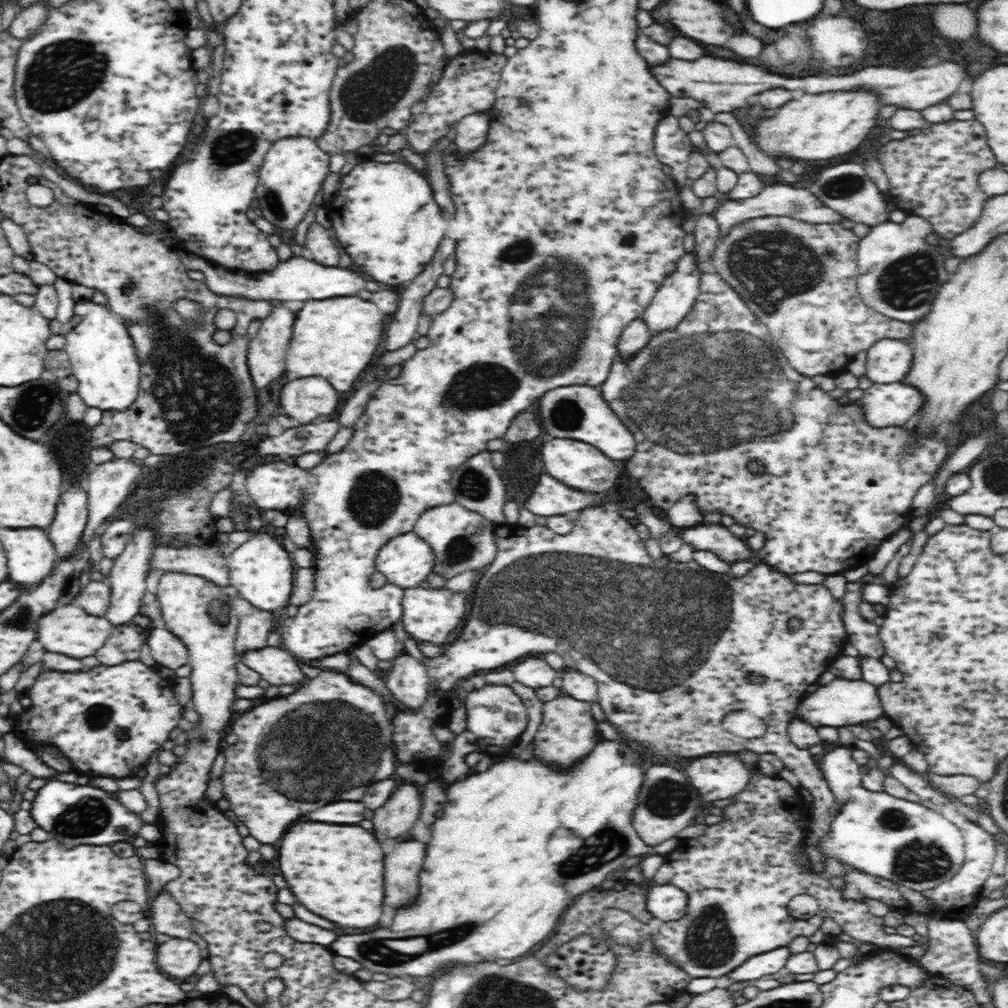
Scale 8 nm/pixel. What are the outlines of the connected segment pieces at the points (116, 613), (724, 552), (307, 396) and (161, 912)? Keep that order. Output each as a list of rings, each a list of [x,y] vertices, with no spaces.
[[[140,523],[136,526],[131,541],[127,547],[113,559],[114,565],[106,578],[106,584],[110,590],[110,601],[108,608],[104,612],[104,619],[110,623],[113,630],[118,630],[119,626],[127,625],[139,613],[140,604],[146,592],[146,582],[144,580],[144,572],[148,570],[148,556],[154,550],[152,544],[152,533],[149,532],[146,524]]]
[[[700,523],[700,526],[686,528],[682,532],[682,540],[692,544],[698,550],[710,550],[722,560],[732,563],[740,558],[752,558],[756,564],[760,561],[752,550],[748,550],[740,538],[736,538],[726,526],[722,524]]]
[[[324,378],[291,379],[283,388],[282,406],[300,425],[330,416],[340,406],[340,394]]]
[[[164,892],[149,908],[149,919],[153,935],[164,934],[164,936],[170,936],[171,940],[190,941],[190,938],[192,938],[188,917]]]

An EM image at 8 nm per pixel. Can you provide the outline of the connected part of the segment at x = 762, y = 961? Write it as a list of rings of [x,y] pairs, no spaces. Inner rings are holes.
[[[785,945],[748,960],[738,970],[728,975],[736,981],[747,982],[758,980],[761,977],[775,977],[784,972],[786,962],[792,954],[790,946]]]

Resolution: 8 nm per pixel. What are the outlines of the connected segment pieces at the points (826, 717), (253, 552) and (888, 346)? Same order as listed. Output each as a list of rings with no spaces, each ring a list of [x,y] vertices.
[[[836,676],[832,682],[816,685],[788,712],[794,724],[808,724],[813,730],[818,728],[840,728],[850,725],[870,725],[884,716],[878,689],[862,680],[852,680]]]
[[[254,533],[226,558],[229,586],[236,588],[238,598],[253,610],[272,613],[288,607],[295,569],[288,553],[279,538],[273,538],[268,533]]]
[[[882,339],[867,350],[867,377],[878,384],[905,380],[915,359],[912,343],[905,339]]]

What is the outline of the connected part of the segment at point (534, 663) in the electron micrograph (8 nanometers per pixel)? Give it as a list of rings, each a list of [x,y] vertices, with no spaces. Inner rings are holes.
[[[532,656],[520,658],[516,664],[512,664],[512,672],[518,682],[522,682],[524,686],[530,686],[530,688],[552,686],[552,682],[556,678],[556,670],[550,668],[546,664],[546,660],[532,658]]]

